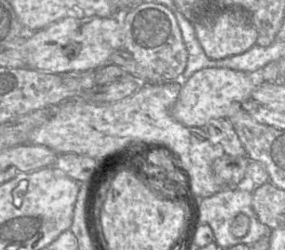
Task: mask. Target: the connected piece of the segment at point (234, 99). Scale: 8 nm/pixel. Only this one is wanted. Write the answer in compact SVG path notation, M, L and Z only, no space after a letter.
M203 68L182 85L170 115L186 127L205 127L213 119L229 118L243 101L251 98L257 82L257 75L229 68Z

